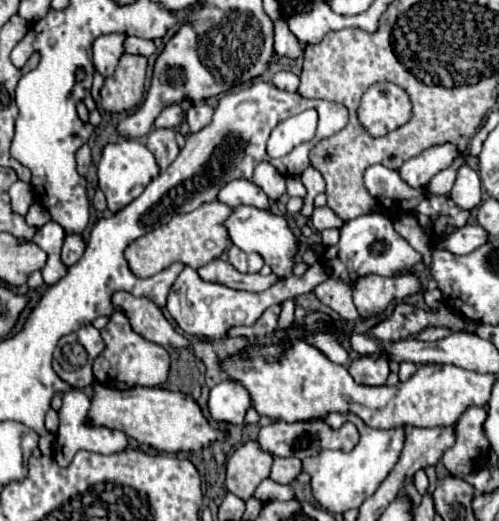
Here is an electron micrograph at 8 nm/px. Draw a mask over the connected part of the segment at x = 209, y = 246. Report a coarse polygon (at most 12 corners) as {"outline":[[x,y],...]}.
{"outline":[[214,201],[132,241],[136,277],[180,261],[198,269],[226,249],[230,207]]}

